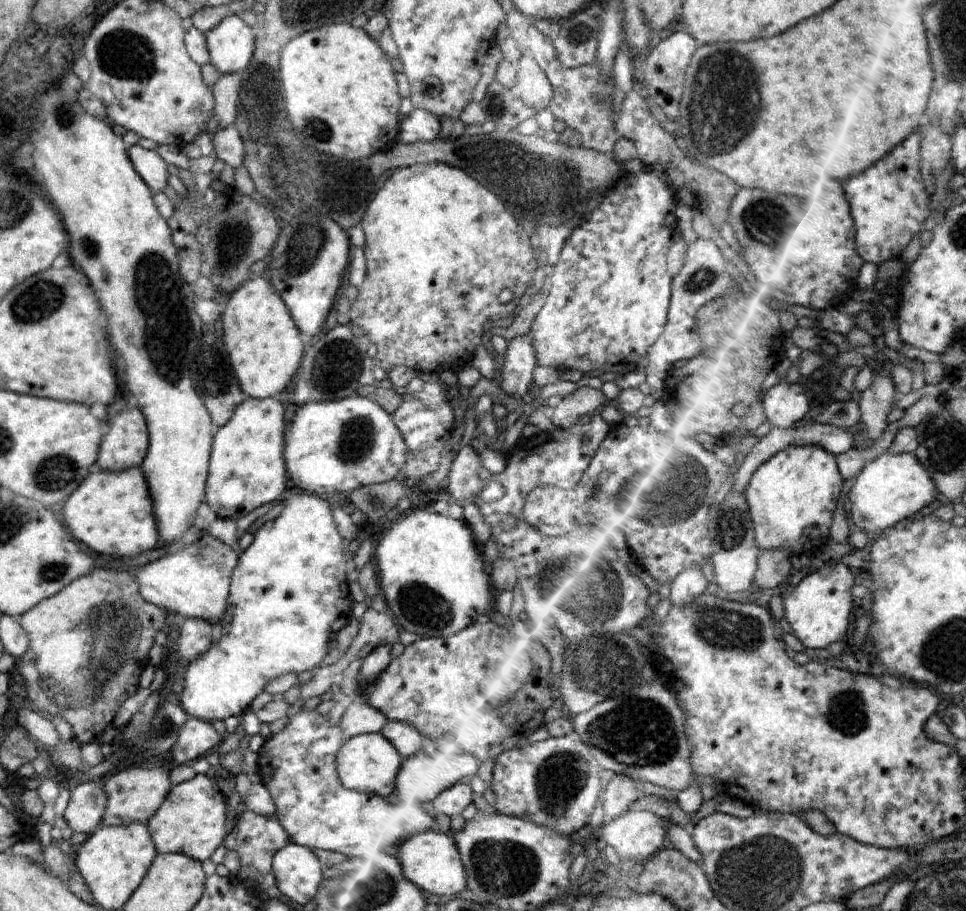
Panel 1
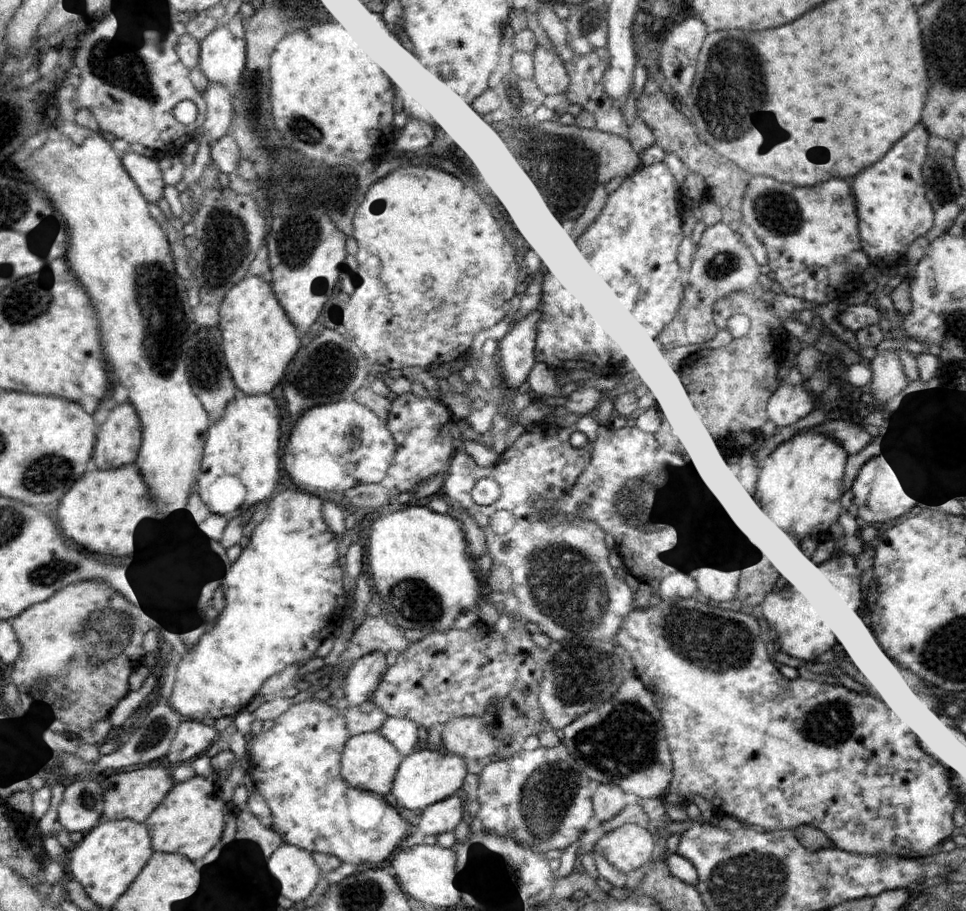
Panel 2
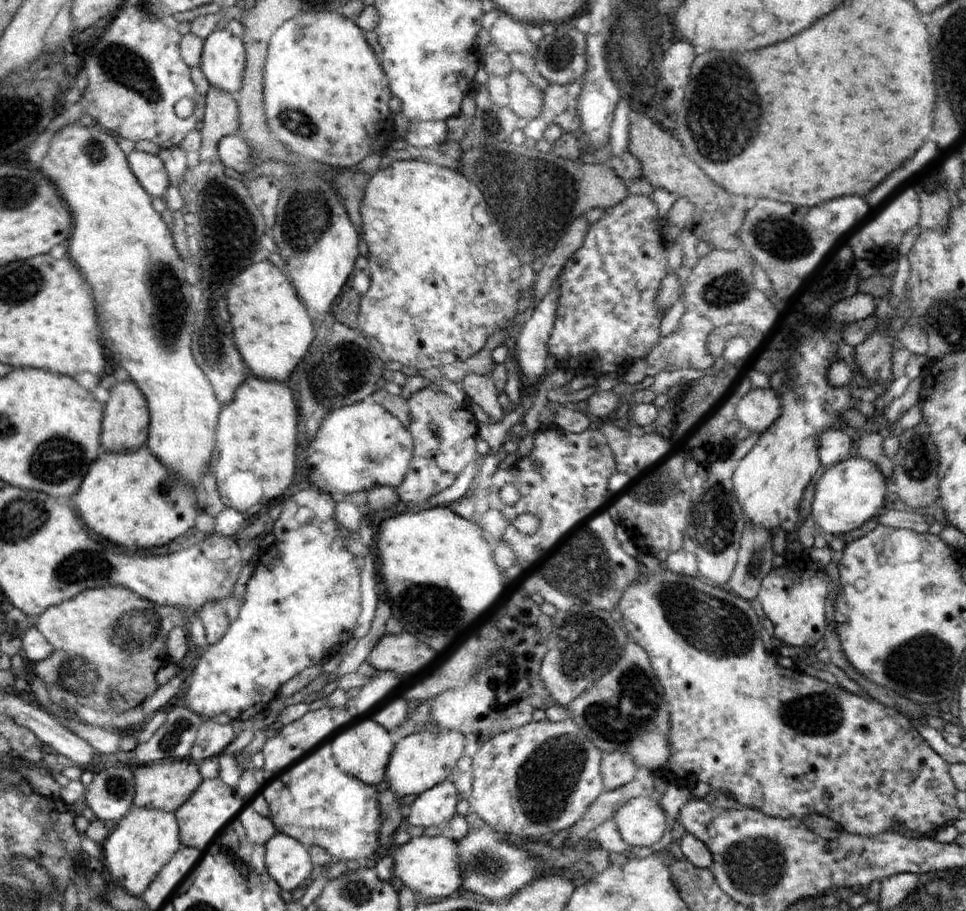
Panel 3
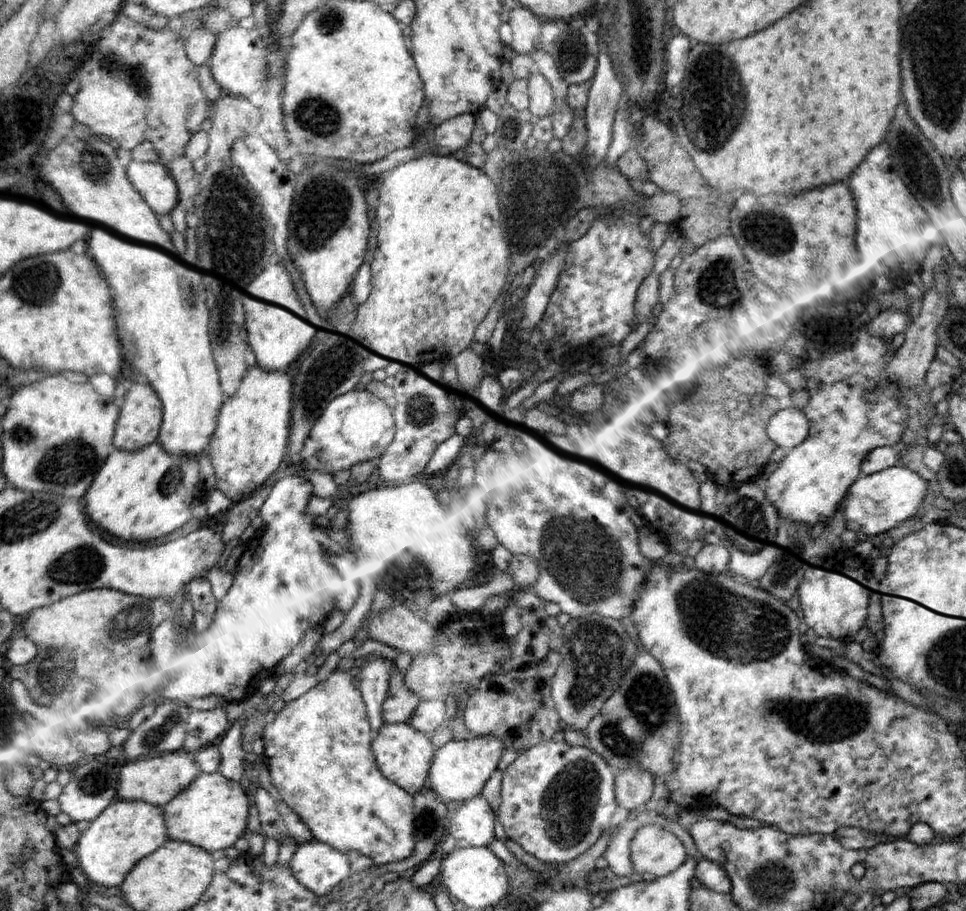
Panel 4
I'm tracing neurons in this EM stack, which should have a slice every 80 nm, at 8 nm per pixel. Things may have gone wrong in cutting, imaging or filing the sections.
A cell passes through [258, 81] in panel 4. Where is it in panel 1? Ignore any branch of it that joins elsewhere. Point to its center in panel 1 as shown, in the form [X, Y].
[230, 45]

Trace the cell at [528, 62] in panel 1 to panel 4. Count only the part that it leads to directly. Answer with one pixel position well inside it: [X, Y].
[542, 98]

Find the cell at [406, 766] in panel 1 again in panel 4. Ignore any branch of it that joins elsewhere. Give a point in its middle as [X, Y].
[460, 771]

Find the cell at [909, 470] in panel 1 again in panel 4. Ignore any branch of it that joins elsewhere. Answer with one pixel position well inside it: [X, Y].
[878, 502]

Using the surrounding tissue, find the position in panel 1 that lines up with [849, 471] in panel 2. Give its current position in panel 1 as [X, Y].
[841, 475]

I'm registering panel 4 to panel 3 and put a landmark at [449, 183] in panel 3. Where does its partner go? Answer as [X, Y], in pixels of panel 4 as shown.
[465, 179]

